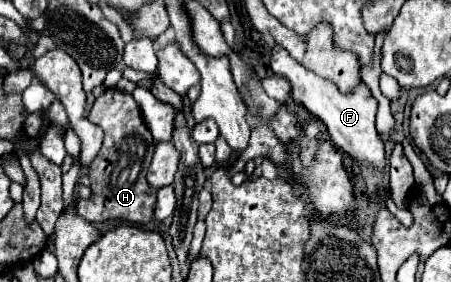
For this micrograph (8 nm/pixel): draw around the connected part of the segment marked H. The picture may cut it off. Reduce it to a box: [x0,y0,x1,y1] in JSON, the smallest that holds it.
[77,89,157,223]

